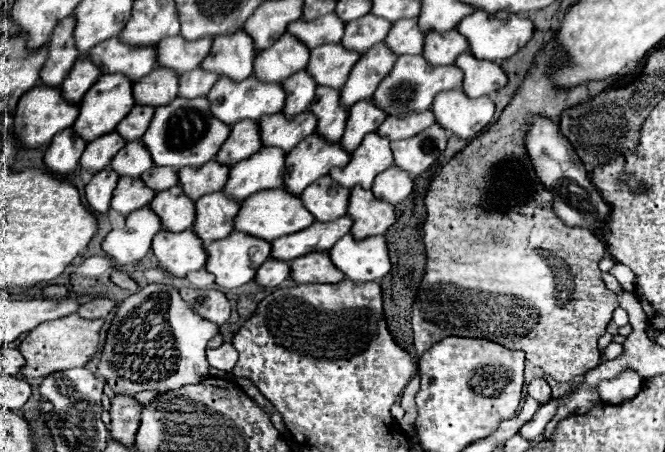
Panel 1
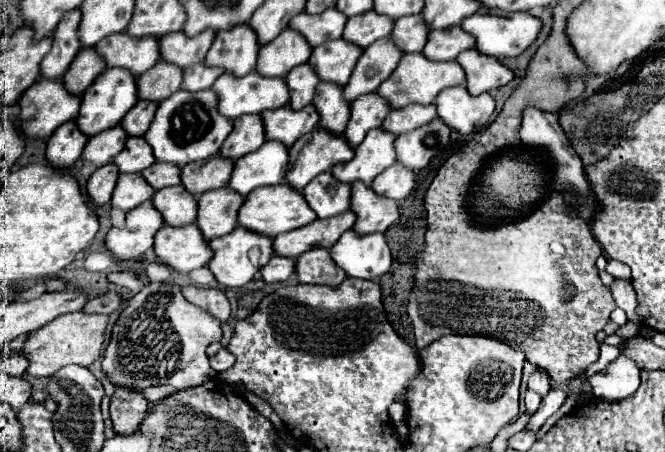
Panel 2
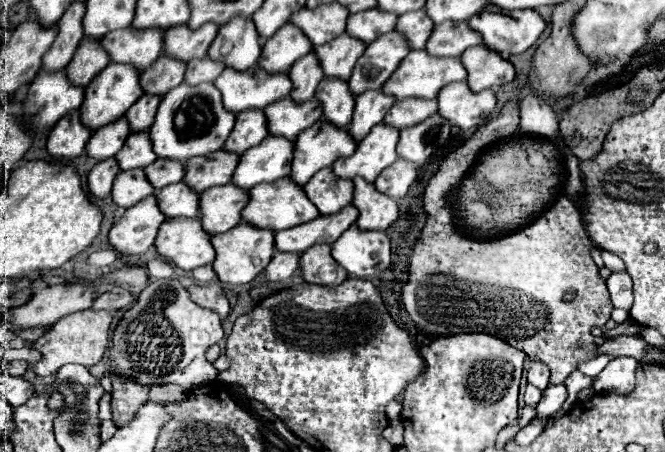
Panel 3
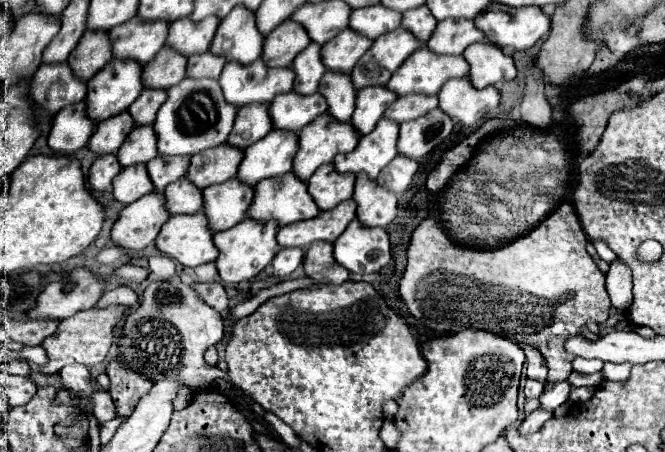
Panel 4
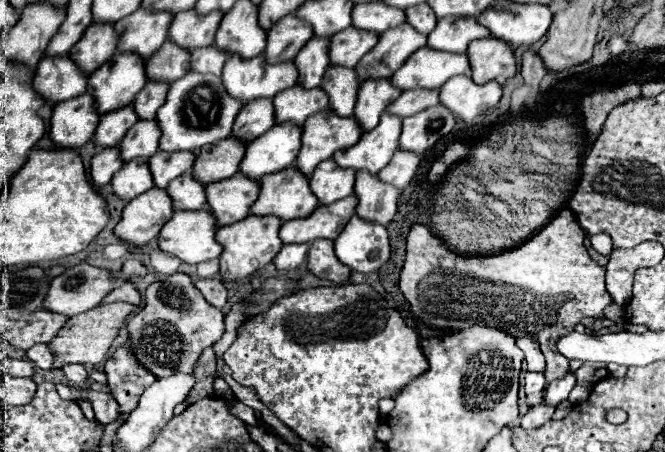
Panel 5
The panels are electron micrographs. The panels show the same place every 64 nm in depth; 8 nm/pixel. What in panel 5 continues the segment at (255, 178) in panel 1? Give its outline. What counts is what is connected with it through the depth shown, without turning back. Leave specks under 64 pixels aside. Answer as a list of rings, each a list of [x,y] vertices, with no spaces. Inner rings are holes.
[[[272,126],[268,134],[262,134],[246,146],[240,172],[252,180],[260,180],[266,174],[290,168],[300,152],[300,136],[300,126]]]

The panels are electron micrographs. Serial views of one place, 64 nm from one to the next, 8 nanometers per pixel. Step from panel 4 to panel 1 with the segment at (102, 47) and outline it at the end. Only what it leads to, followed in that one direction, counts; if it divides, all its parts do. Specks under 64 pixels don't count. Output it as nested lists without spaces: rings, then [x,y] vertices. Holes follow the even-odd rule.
[[[80,56],[76,60],[76,66],[72,68],[72,74],[68,74],[68,78],[64,80],[64,86],[60,86],[64,100],[70,104],[80,104],[84,94],[98,82],[98,78],[100,70],[96,70],[96,66],[88,64],[86,58]]]

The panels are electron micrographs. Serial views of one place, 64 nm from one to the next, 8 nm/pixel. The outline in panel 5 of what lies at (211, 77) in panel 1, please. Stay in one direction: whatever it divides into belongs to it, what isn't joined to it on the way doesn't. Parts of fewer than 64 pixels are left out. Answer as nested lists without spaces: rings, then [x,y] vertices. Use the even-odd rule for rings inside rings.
[[[208,46],[204,50],[194,50],[190,56],[190,70],[200,72],[200,74],[210,72],[214,76],[220,76],[226,58],[228,58],[228,54],[220,54],[218,50],[212,50],[212,46]]]

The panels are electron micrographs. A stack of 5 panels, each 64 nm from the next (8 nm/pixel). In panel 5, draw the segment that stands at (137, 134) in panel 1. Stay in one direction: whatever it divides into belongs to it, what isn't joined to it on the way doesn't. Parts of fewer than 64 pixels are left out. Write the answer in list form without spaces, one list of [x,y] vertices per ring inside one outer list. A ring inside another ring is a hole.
[[[146,82],[144,90],[134,98],[134,112],[140,120],[154,120],[156,110],[166,102],[168,86],[152,86],[152,82]]]

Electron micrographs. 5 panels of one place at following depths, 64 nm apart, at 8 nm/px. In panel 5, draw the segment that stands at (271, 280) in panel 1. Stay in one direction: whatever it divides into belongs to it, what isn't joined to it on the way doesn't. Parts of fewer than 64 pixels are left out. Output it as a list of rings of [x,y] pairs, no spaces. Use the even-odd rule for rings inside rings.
[[[282,246],[282,250],[274,258],[274,266],[280,274],[296,270],[306,260],[308,246]]]

